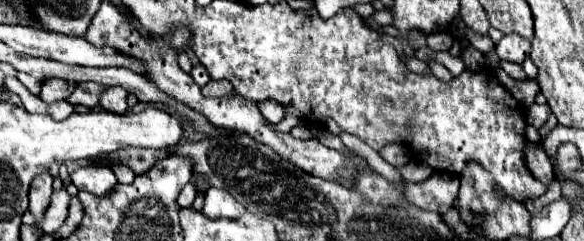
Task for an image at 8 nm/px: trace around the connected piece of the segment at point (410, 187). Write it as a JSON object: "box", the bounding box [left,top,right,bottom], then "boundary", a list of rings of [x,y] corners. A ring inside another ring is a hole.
{"box":[406,171,460,213],"boundary":[[[434,171],[434,175],[420,183],[408,183],[406,185],[406,197],[416,207],[426,211],[444,213],[448,207],[454,205],[458,195],[460,179],[454,173],[442,173]]]}

